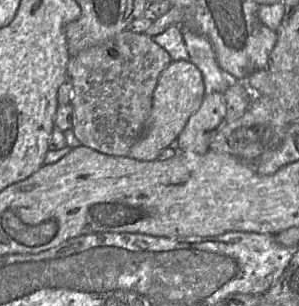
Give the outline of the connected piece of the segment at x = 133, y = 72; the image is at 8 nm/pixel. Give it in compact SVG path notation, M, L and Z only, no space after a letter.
M124 30L115 36L82 50L77 55L70 57L67 66L68 80L72 85L72 96L70 104L74 108L74 125L73 132L76 138L82 145L92 148L100 153L114 156L127 156L131 146L141 137L144 132L147 120L152 110L152 98L155 87L158 83L158 79L164 69L171 63L172 59L168 52L158 45L153 38L146 33L135 33L129 30Z

